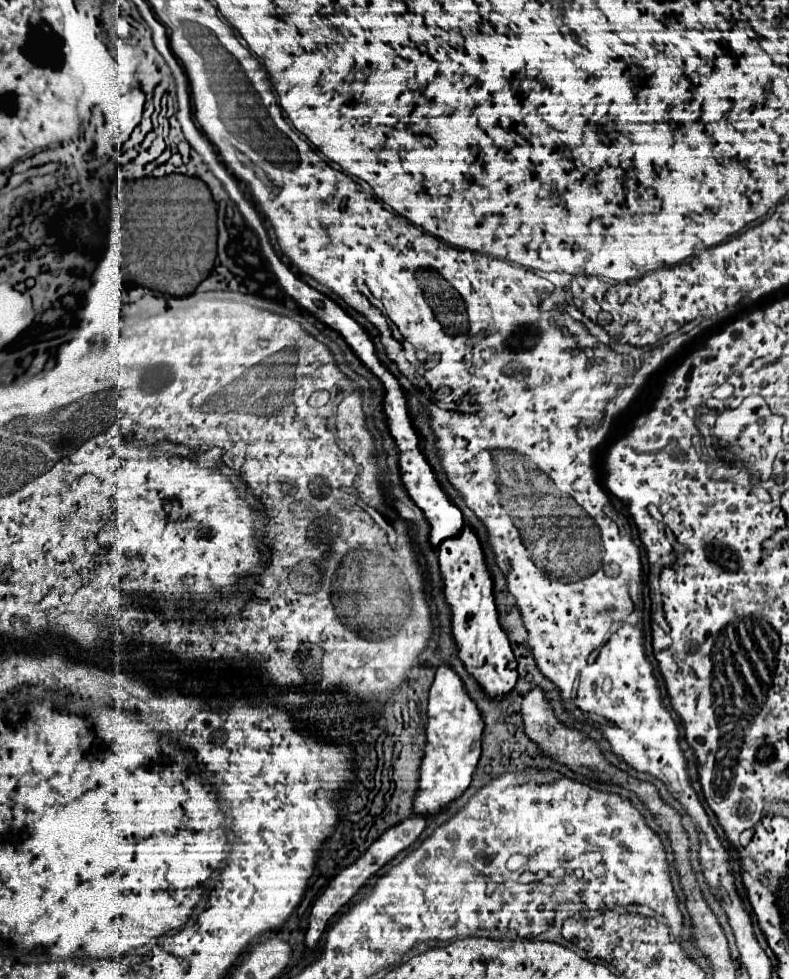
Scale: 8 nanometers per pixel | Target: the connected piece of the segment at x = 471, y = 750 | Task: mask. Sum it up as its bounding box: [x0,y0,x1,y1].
[412,666,484,818]

